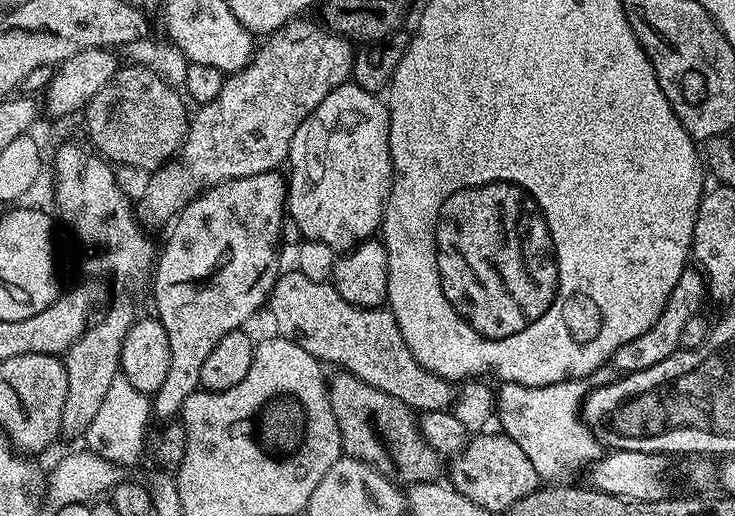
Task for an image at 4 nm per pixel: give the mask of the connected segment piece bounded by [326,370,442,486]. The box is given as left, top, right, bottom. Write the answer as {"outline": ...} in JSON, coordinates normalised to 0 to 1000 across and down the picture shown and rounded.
{"outline":[[[467,717],[459,719],[456,725],[459,729],[453,736],[450,731],[444,746],[446,750],[449,795],[454,798],[454,818],[460,822],[463,866],[467,882],[480,884],[484,891],[498,895],[544,942],[585,934],[595,928],[599,922],[601,886],[574,849],[569,806],[562,791],[552,787],[552,779],[547,779],[498,740],[493,740],[493,733],[479,729]]]}

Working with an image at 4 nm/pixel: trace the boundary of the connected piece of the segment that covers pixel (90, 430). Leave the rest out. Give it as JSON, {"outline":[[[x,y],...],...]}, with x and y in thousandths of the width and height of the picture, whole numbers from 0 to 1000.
{"outline":[[[158,725],[154,740],[144,760],[144,769],[132,797],[132,806],[122,818],[114,843],[116,866],[151,899],[174,907],[182,897],[193,876],[196,841],[205,812],[205,777],[203,769],[177,746],[169,725]]]}

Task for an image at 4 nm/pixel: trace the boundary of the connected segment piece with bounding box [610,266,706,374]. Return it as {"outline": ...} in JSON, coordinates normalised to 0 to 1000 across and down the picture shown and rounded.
{"outline":[[[937,516],[922,539],[901,609],[895,609],[895,624],[890,624],[890,632],[879,640],[879,647],[868,647],[868,655],[841,671],[830,700],[831,711],[844,725],[872,721],[884,717],[884,709],[895,709],[895,702],[912,694],[925,674],[928,640],[933,634],[933,624],[939,624],[939,616],[944,616],[954,603],[952,587],[956,581],[961,581],[961,537],[951,517]]]}

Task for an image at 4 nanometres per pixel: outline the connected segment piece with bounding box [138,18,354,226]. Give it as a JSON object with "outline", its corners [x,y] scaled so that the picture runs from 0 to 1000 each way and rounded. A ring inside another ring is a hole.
{"outline":[[[404,35],[396,39],[393,47],[388,47],[380,62],[366,68],[365,78],[359,87],[347,95],[343,116],[329,136],[314,141],[306,153],[301,178],[297,180],[297,190],[291,190],[291,198],[280,198],[271,203],[260,219],[259,238],[256,244],[256,266],[250,269],[250,283],[242,297],[242,306],[235,306],[218,326],[215,331],[205,335],[200,343],[201,359],[196,364],[196,374],[190,380],[190,395],[188,388],[188,419],[197,436],[205,438],[205,434],[223,434],[227,436],[230,428],[235,424],[257,391],[267,386],[279,364],[291,357],[303,357],[306,349],[328,349],[336,341],[350,341],[358,333],[376,333],[377,328],[390,312],[392,293],[397,281],[397,269],[400,260],[405,252],[405,244],[411,244],[411,236],[419,223],[429,213],[438,198],[438,190],[444,190],[444,182],[449,182],[460,167],[475,161],[479,143],[479,110],[482,107],[482,93],[475,79],[469,78],[467,70],[459,70],[454,62],[448,62],[445,54],[430,47],[424,39],[414,39],[419,35]]]}

